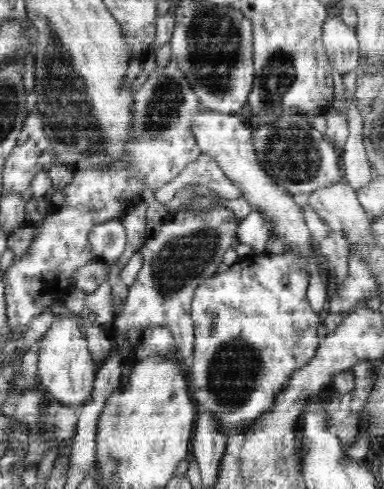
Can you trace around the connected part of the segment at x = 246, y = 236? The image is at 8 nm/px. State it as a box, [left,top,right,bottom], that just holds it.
[238,210,274,252]

